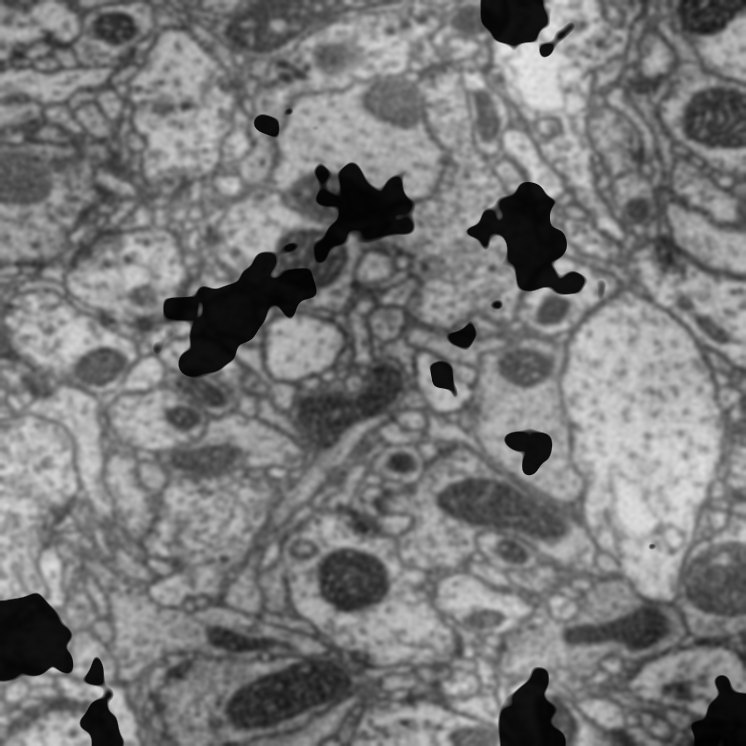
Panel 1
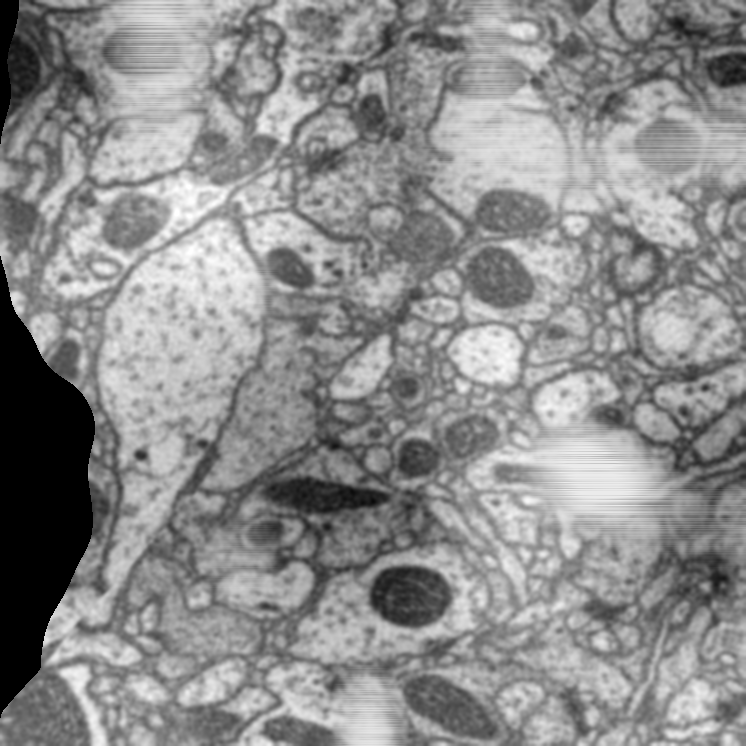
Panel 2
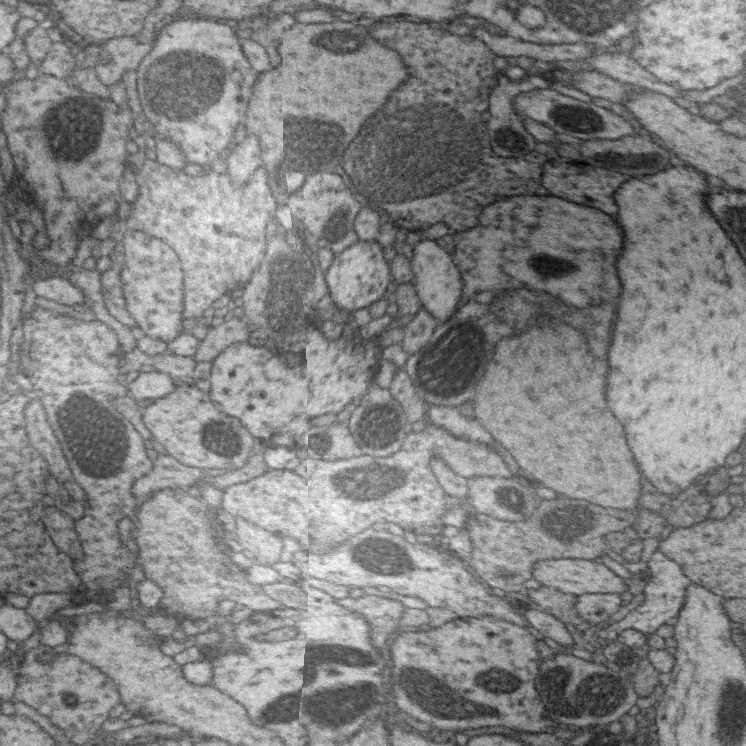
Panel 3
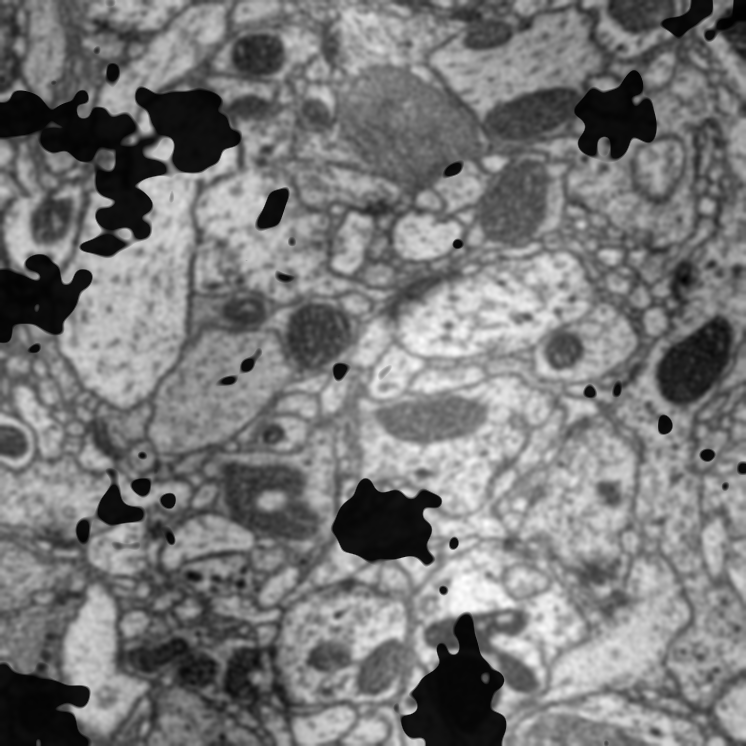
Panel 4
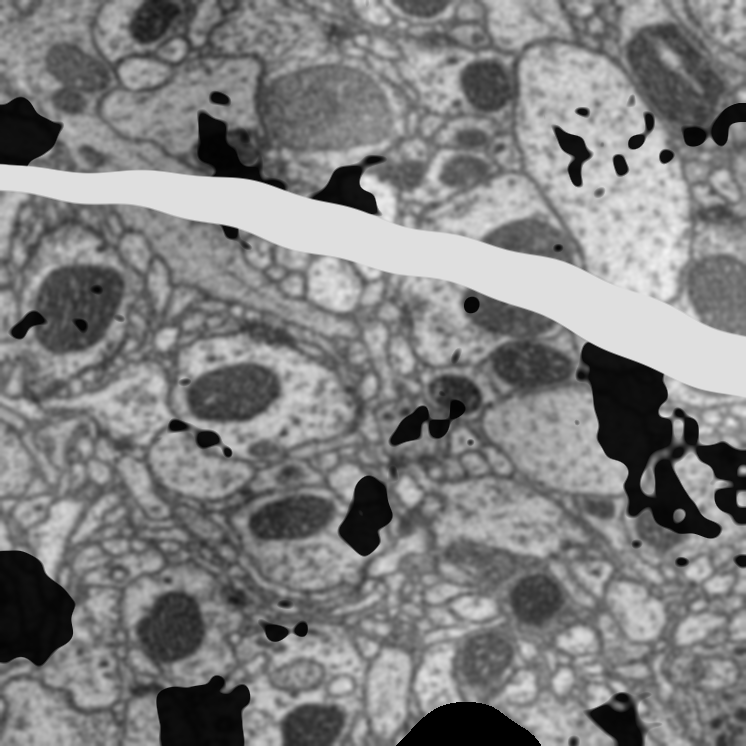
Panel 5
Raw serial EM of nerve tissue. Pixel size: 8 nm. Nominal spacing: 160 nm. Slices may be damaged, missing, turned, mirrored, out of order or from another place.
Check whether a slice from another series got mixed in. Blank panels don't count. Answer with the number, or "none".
none

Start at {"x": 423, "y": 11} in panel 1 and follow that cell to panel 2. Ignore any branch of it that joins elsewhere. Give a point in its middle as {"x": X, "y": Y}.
{"x": 533, "y": 87}

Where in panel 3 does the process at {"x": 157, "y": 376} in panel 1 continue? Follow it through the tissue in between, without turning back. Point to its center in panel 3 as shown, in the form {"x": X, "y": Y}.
{"x": 151, "y": 385}

